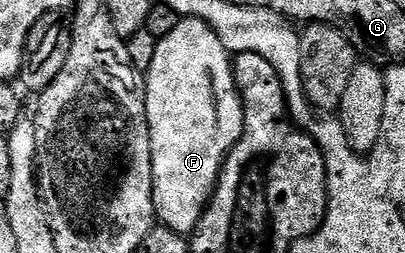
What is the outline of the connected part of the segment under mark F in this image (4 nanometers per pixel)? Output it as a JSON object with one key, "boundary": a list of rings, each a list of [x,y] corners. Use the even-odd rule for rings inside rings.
{"boundary":[[[180,18],[170,34],[157,39],[154,58],[142,80],[144,118],[148,123],[152,151],[152,201],[159,223],[177,236],[187,237],[196,229],[212,198],[212,191],[216,189],[216,180],[228,151],[244,132],[244,102],[236,87],[232,65],[230,53],[206,21]]]}

